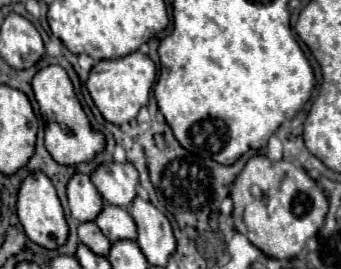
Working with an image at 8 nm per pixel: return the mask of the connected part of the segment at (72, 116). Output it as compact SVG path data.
M52 64L38 70L32 80L32 90L40 106L40 114L44 118L44 146L58 164L72 166L72 164L88 162L94 158L94 154L98 154L104 148L104 136L90 126L88 116L78 104L72 82L62 66Z

